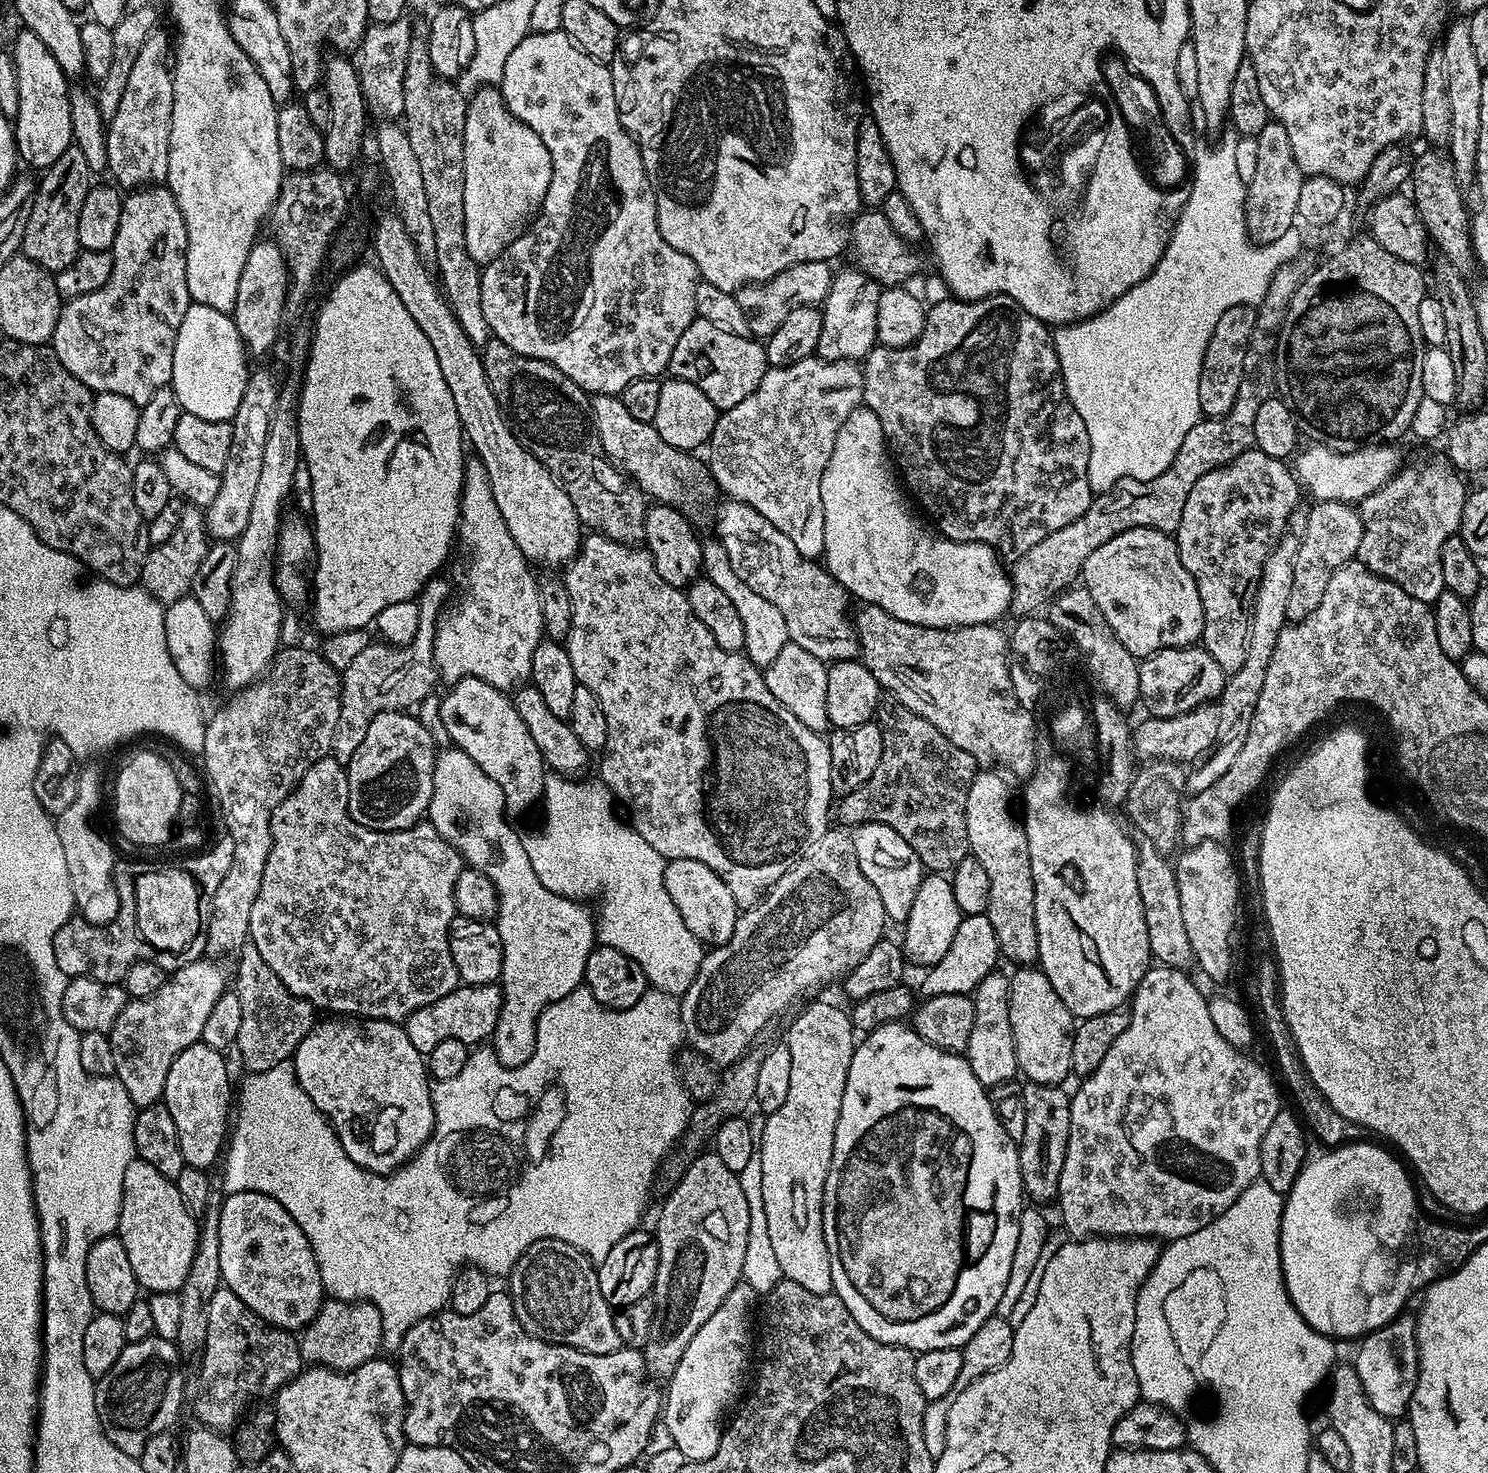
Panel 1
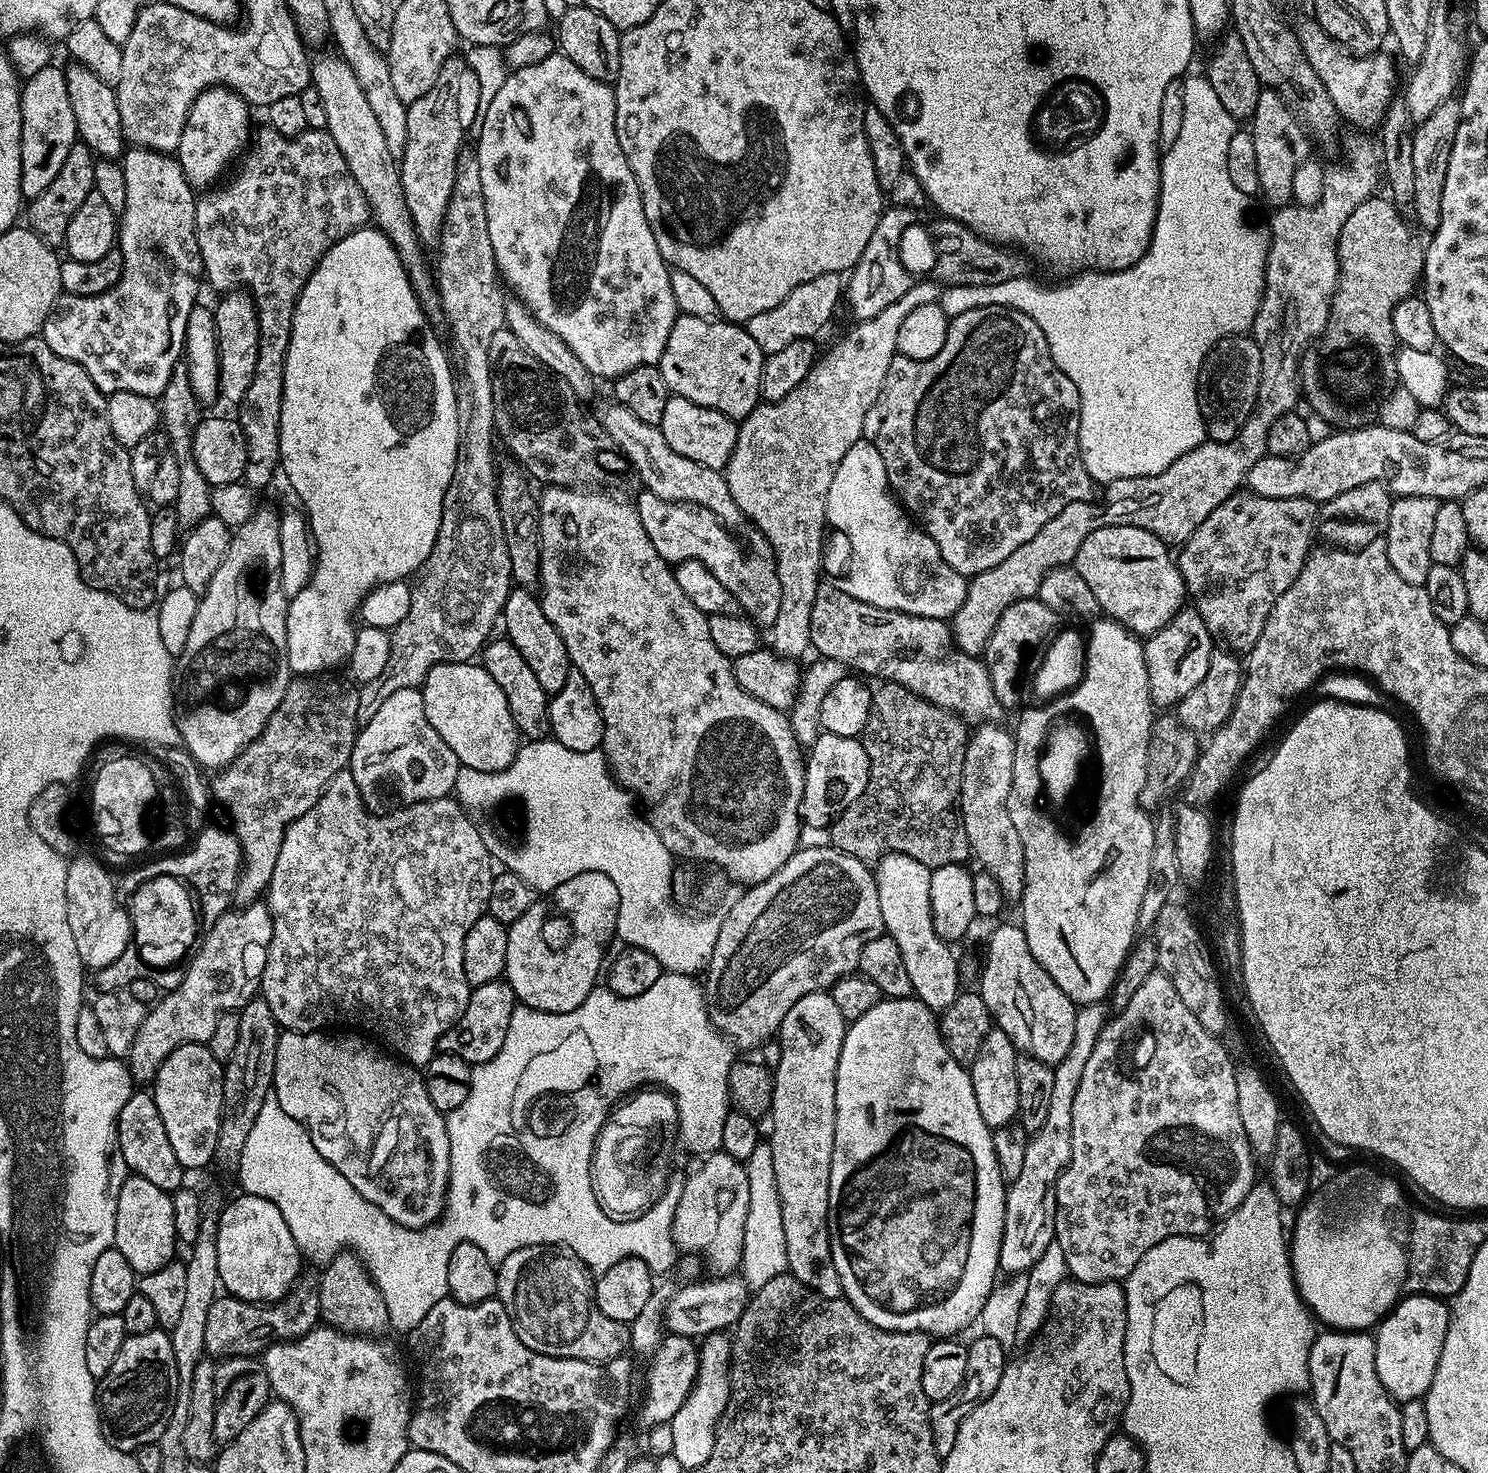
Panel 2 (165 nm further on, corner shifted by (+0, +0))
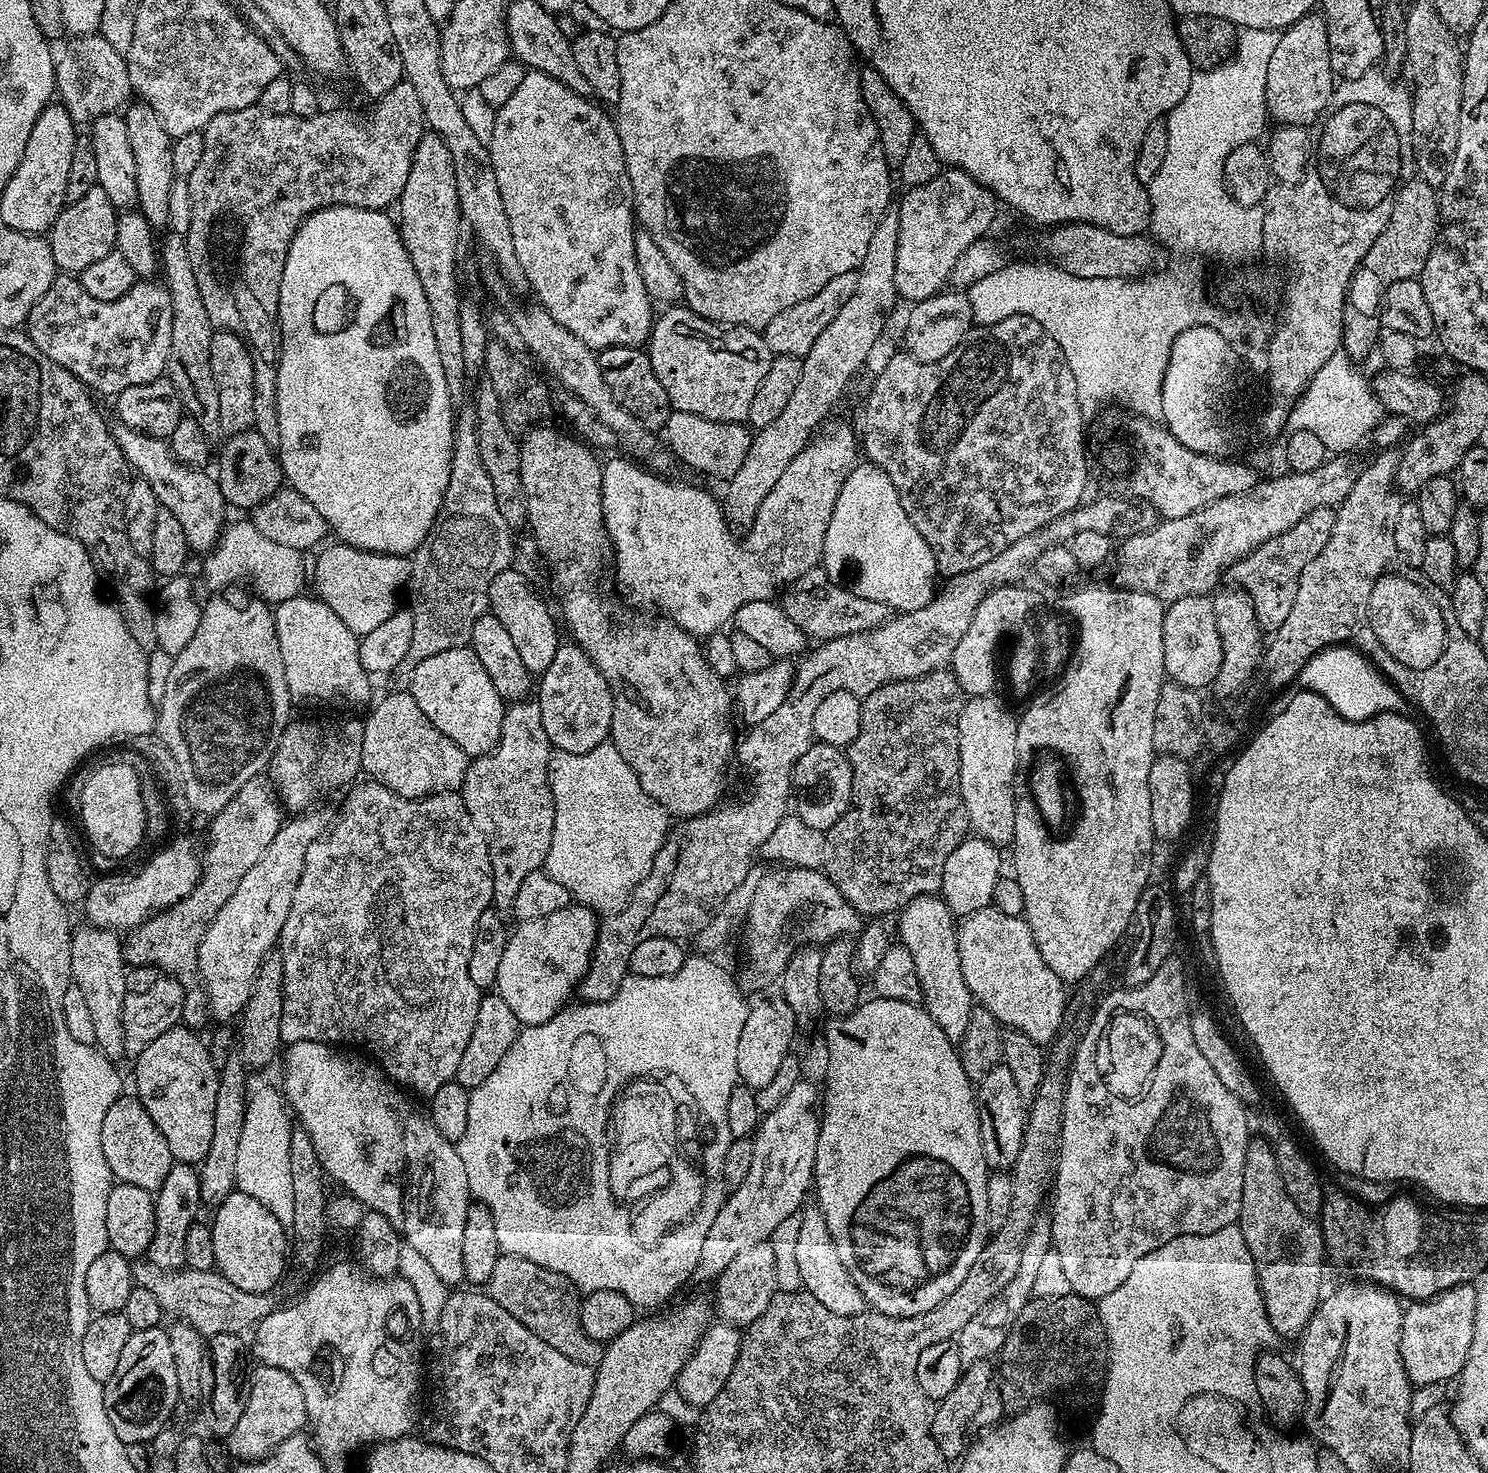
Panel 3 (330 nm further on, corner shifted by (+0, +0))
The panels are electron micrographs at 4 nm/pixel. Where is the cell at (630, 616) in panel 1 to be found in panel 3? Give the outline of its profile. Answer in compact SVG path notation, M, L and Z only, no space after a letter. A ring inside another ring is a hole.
M533 426L523 433L520 440L520 453L522 454L522 490L528 499L528 524L532 528L532 536L536 539L536 544L545 552L544 560L548 563L548 568L552 571L552 584L556 587L556 592L560 595L560 608L564 611L564 620L568 623L568 628L572 631L571 639L580 645L581 650L589 656L602 670L602 678L612 691L612 701L614 702L614 714L612 715L612 731L610 742L626 758L626 762L634 770L638 782L642 782L642 790L657 804L669 817L687 818L697 816L703 812L709 812L725 799L724 775L728 772L728 763L733 763L734 753L738 747L738 736L732 733L732 720L734 712L734 700L730 695L730 688L726 685L725 677L714 674L704 657L704 649L701 641L688 632L683 632L678 625L673 624L667 618L660 620L648 620L645 624L635 624L628 620L625 624L616 624L612 617L612 608L600 597L600 579L604 576L604 567L610 564L610 541L608 533L604 531L604 511L602 510L602 460L589 445L575 435L567 436L564 432L559 432L556 428L544 428L545 426Z

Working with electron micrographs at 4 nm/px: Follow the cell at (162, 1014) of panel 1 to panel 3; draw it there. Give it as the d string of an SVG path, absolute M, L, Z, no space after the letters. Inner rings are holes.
M300 814L289 819L289 824L281 823L274 842L266 846L266 854L238 882L238 890L230 894L202 938L198 948L202 989L208 995L207 1011L220 1022L235 1021L243 1012L262 958L277 947L290 902L294 902L294 890L302 878L306 850L326 831L323 818L312 815L316 814Z

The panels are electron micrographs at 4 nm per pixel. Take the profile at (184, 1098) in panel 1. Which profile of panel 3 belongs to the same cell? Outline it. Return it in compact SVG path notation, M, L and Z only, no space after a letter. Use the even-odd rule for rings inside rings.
M177 1026L154 1038L146 1050L135 1057L136 1088L134 1094L146 1106L146 1114L154 1118L154 1126L162 1130L166 1146L170 1146L173 1161L198 1166L210 1154L210 1142L214 1139L214 1098L218 1098L218 1069L208 1053L207 1043L199 1040L197 1033L188 1026Z

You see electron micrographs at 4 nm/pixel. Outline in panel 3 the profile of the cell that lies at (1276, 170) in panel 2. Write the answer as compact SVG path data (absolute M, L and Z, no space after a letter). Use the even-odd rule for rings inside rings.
M1309 14L1280 32L1278 46L1266 66L1268 115L1281 125L1312 126L1328 109L1334 91L1334 73L1328 53L1328 31L1323 15Z

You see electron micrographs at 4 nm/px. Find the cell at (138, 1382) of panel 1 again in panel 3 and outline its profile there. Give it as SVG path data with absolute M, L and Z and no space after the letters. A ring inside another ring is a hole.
M163 1327L150 1330L132 1331L130 1342L122 1350L122 1358L114 1370L114 1378L110 1378L104 1385L104 1405L106 1406L106 1418L110 1418L110 1426L114 1426L114 1434L126 1445L147 1445L163 1428L169 1427L172 1411L176 1404L181 1403L178 1390L178 1377L174 1371L174 1349L170 1346L170 1338Z

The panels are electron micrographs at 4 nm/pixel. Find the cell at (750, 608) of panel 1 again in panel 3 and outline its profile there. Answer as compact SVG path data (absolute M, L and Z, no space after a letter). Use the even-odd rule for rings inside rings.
M832 428L823 432L813 436L802 454L786 466L774 490L770 490L762 506L758 506L752 527L745 535L748 537L741 544L732 537L733 529L721 501L717 497L715 500L706 489L663 480L628 460L605 459L602 464L604 531L608 533L614 553L616 580L620 583L621 594L632 604L661 608L664 611L661 613L683 632L707 638L713 632L721 631L724 623L735 617L738 606L773 599L781 590L802 578L802 574L817 567L824 559L826 526L830 526L834 502L838 502L842 482L846 482L858 463L858 436L853 429L851 432L848 428Z

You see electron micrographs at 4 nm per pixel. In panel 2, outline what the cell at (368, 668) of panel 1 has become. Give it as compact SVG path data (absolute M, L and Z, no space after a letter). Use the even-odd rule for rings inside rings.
M464 150L461 151L460 157L458 158L458 162L456 163L456 177L454 178L454 190L450 194L450 206L446 206L446 218L444 219L444 225L442 226L442 230L440 231L440 239L438 241L438 247L440 247L440 266L436 268L436 286L440 289L440 305L442 306L442 310L444 311L444 318L446 321L446 329L448 328L448 332L452 335L452 348L451 351L454 353L456 351L456 356L460 359L460 368L458 364L458 391L456 394L456 405L458 406L458 458L454 462L454 478L450 478L450 486L446 486L446 498L442 502L442 522L438 526L438 538L434 538L434 550L430 550L430 554L426 558L426 562L417 570L414 574L414 579L411 581L410 584L410 611L407 612L406 618L402 618L402 622L398 622L398 626L394 629L391 629L391 641L392 645L390 646L390 654L389 654L389 662L385 666L385 670L382 674L378 675L378 678L374 678L373 681L370 681L368 684L363 685L359 689L360 697L358 698L358 714L356 715L357 721L363 722L365 720L369 720L370 718L374 718L374 710L378 710L378 706L382 706L382 702L386 702L386 698L390 698L390 694L394 694L394 690L402 690L403 688L420 688L421 685L424 683L424 679L426 678L426 674L430 674L430 670L434 670L434 666L438 666L439 664L463 664L465 662L471 661L473 659L472 656L481 651L484 645L488 643L490 637L493 635L492 627L497 627L498 621L501 619L502 613L504 611L504 603L506 602L506 598L508 597L509 592L512 591L514 587L514 581L512 578L512 571L510 570L510 554L506 554L506 538L504 537L504 531L502 530L502 514L498 510L498 502L496 501L496 473L498 471L498 459L496 460L495 456L492 454L492 436L493 440L494 437L497 435L496 431L496 419L494 418L494 390L492 389L492 375L490 374L490 341L494 339L494 334L496 331L502 327L505 327L504 323L504 302L506 299L506 292L505 289L502 287L502 281L500 279L500 271L496 268L496 259L494 258L494 246L490 246L490 230L486 226L486 202L482 198L482 177L478 175L478 162L476 161L476 154L475 151L472 150Z

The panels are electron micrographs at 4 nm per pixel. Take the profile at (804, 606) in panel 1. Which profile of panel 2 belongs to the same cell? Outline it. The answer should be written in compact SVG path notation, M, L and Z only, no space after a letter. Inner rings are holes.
M615 400L602 403L594 414L610 434L612 440L619 446L620 451L629 460L629 465L638 474L642 485L647 491L658 494L658 498L666 498L670 502L679 504L697 504L699 508L708 508L726 526L733 526L742 520L740 508L730 494L729 484L719 469L702 466L693 462L682 454L677 454L671 449L666 438L657 425L644 422L635 417L626 407Z

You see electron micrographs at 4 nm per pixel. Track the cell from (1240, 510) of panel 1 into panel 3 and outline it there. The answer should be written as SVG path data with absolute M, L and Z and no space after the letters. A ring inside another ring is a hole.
M1336 508L1310 510L1302 522L1290 526L1290 530L1278 534L1276 538L1262 542L1262 546L1243 556L1227 570L1227 579L1232 579L1229 581L1245 592L1250 602L1254 602L1254 614L1265 633L1275 634L1282 622L1286 622L1290 606L1294 606L1294 598L1298 594L1302 570L1306 570L1306 566L1322 554L1322 546L1326 546L1326 542L1330 542L1330 534L1334 534L1335 521Z

